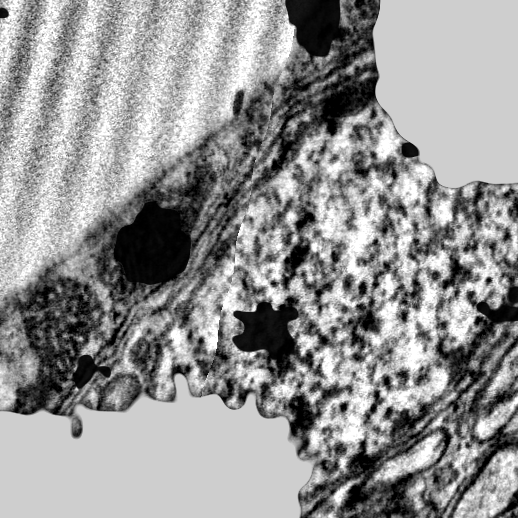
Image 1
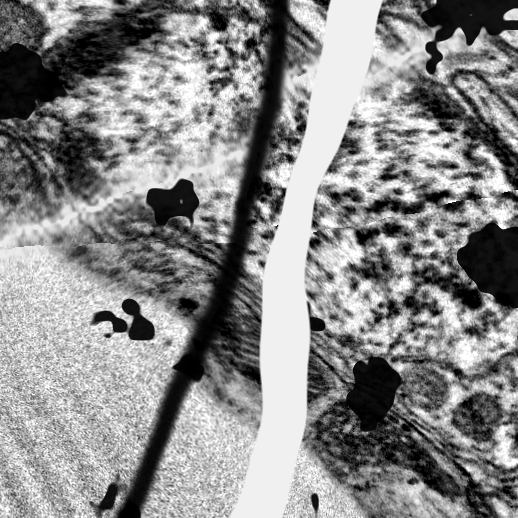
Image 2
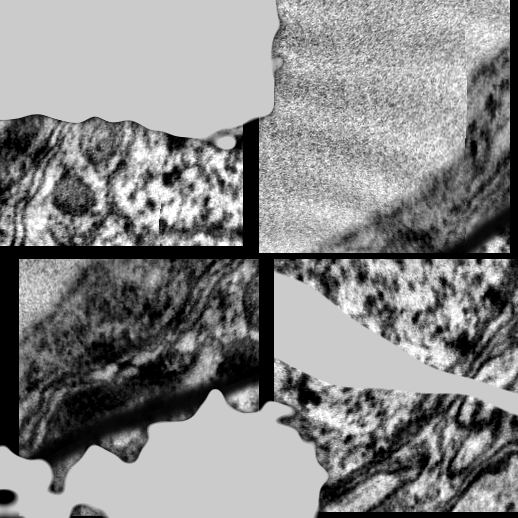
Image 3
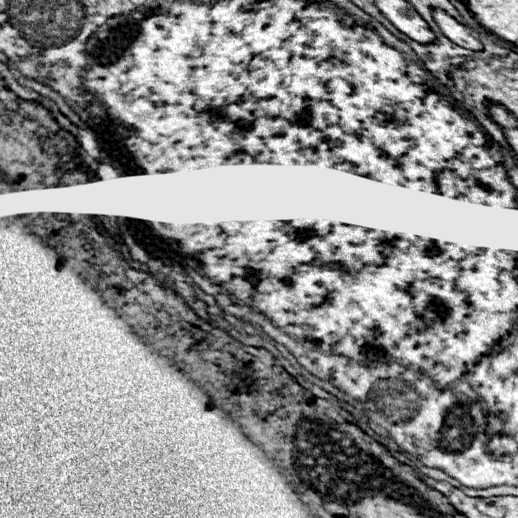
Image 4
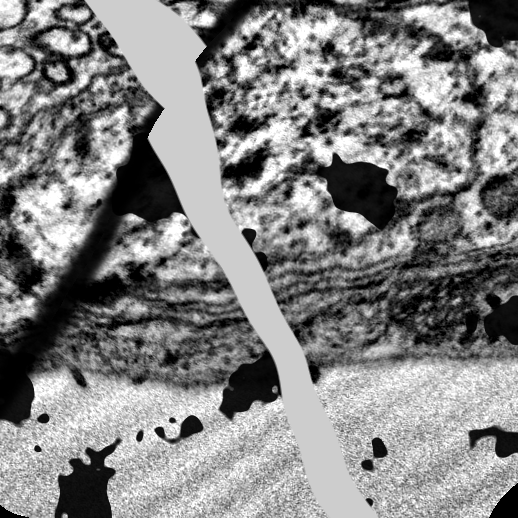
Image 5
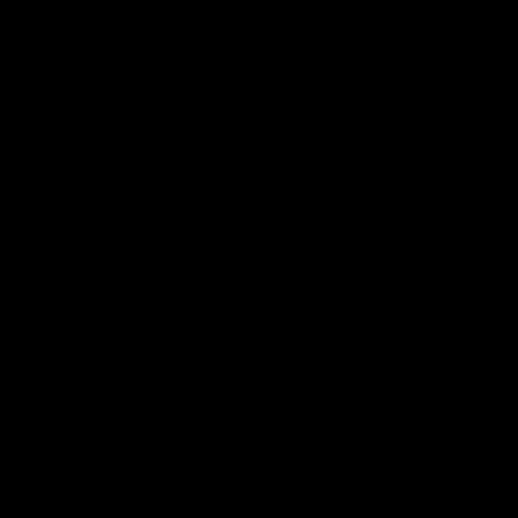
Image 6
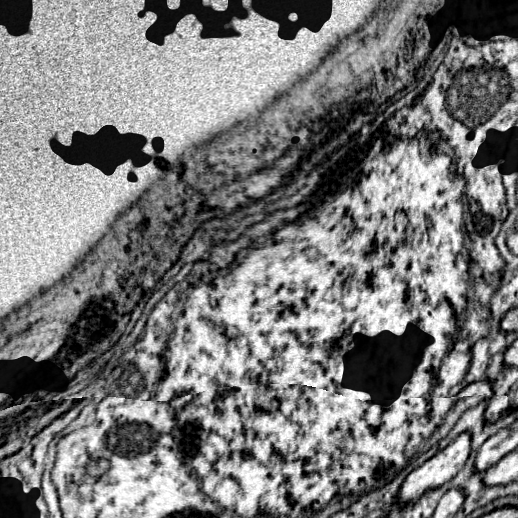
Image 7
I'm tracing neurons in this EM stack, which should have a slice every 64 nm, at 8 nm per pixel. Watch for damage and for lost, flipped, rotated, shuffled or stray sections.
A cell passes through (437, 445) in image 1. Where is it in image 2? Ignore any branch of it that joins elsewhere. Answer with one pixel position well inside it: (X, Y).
(496, 115)

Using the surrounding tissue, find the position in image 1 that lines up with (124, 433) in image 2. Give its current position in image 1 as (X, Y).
(80, 111)

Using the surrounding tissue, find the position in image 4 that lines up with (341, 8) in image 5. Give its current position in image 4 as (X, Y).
(492, 144)

